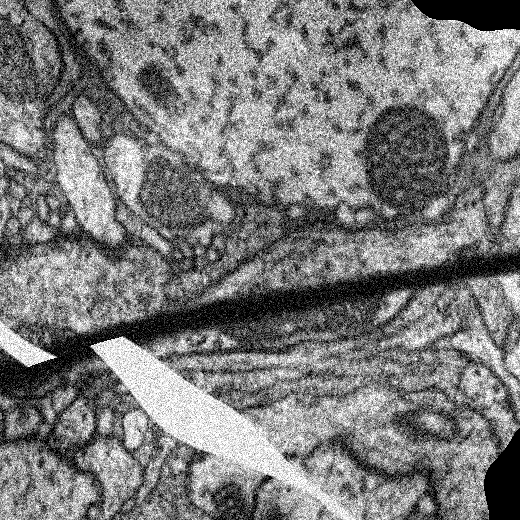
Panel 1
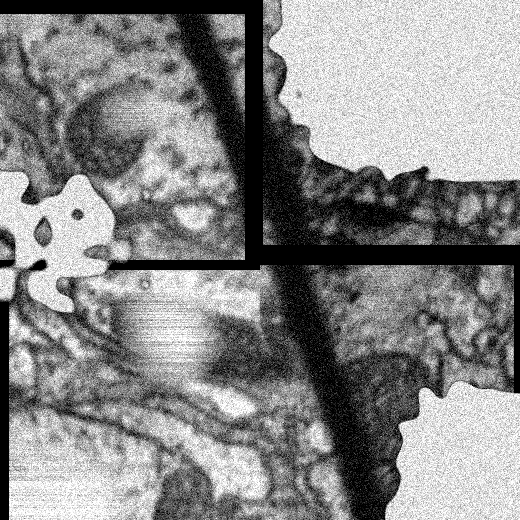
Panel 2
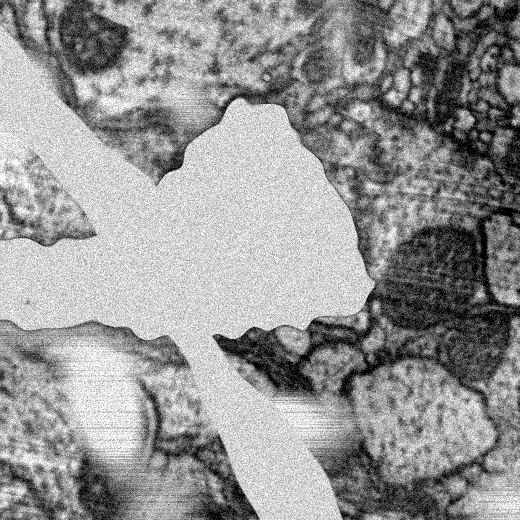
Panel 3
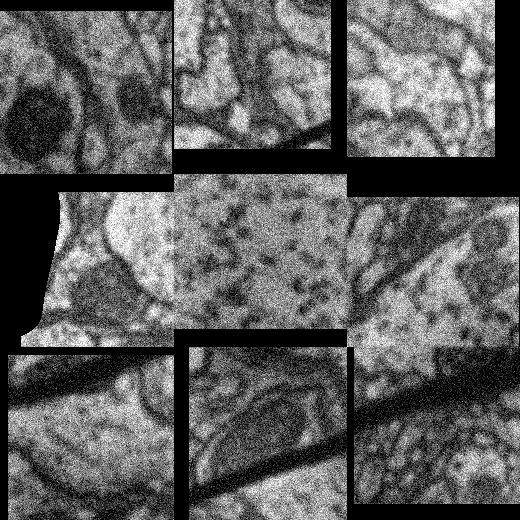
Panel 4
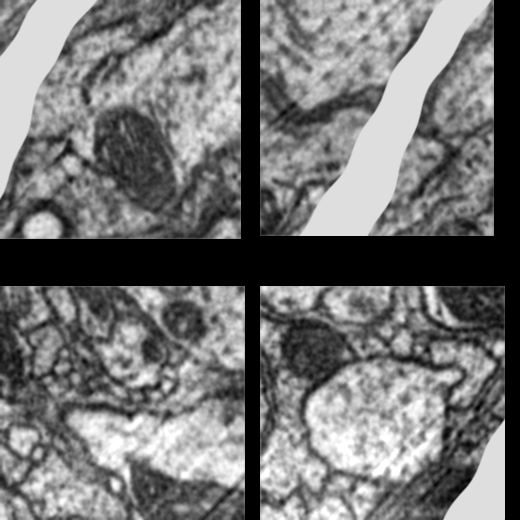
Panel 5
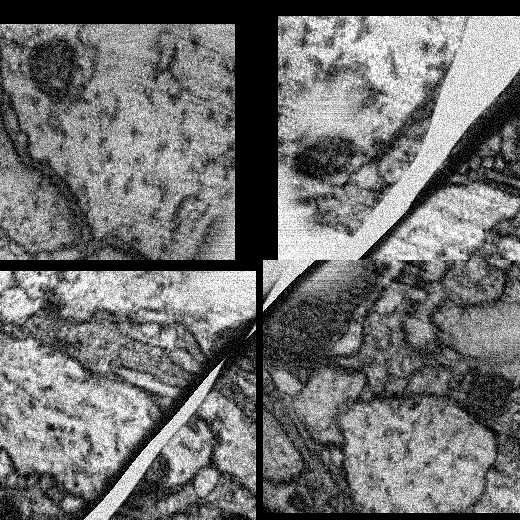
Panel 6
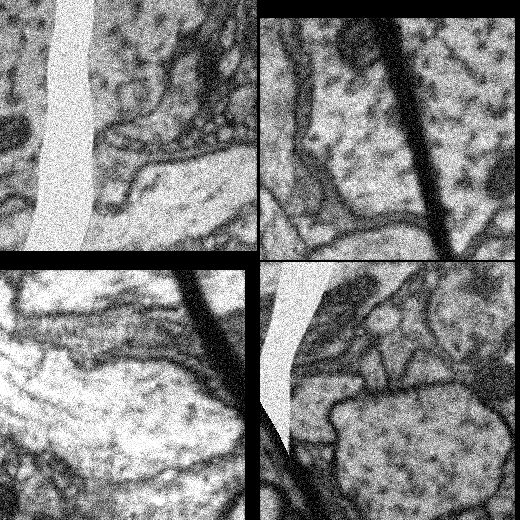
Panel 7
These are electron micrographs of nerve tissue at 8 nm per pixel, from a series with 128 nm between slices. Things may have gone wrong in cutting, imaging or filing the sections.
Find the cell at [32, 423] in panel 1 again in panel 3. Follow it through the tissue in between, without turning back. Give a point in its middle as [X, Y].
[425, 345]

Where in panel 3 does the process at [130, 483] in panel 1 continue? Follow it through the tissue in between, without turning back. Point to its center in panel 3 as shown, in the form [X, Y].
[328, 366]

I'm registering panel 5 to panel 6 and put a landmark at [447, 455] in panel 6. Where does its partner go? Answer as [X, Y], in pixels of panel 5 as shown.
[344, 403]

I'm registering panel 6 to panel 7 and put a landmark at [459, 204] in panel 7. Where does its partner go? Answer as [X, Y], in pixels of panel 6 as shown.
[203, 207]

